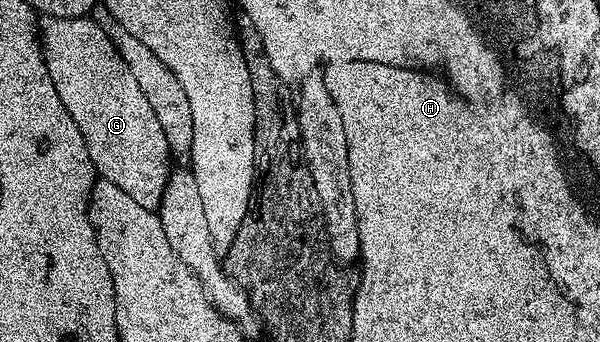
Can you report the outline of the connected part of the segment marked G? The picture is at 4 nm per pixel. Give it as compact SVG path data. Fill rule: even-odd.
M42 16L39 21L39 36L51 83L55 83L55 91L59 91L63 107L67 107L67 115L75 119L75 125L83 135L83 141L87 143L87 151L96 174L102 180L122 188L135 203L156 212L171 174L171 154L163 127L160 126L159 119L155 119L155 111L151 111L147 104L135 75L131 75L131 67L123 63L119 51L113 46L103 27L93 21L92 16Z

